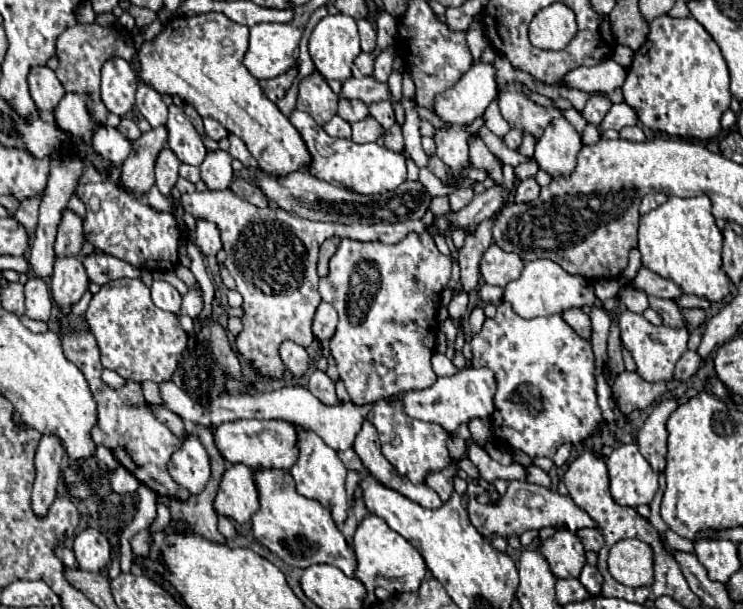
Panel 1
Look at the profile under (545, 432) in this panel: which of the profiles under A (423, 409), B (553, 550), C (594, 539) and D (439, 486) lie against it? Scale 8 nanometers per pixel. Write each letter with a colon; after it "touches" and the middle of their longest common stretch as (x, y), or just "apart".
A: touches (496, 385)
B: apart
C: apart
D: apart

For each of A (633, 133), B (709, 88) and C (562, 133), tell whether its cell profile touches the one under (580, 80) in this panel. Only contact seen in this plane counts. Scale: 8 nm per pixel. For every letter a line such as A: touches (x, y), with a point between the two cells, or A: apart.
A: apart
B: touches (625, 78)
C: apart

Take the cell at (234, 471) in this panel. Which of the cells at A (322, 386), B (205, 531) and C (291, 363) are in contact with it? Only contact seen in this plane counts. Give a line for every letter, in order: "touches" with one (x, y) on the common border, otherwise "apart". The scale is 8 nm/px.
A: apart
B: touches (214, 498)
C: apart

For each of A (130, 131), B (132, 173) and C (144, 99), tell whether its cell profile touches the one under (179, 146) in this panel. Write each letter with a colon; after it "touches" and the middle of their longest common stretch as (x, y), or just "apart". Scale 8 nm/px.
A: apart
B: touches (167, 135)
C: touches (167, 116)

